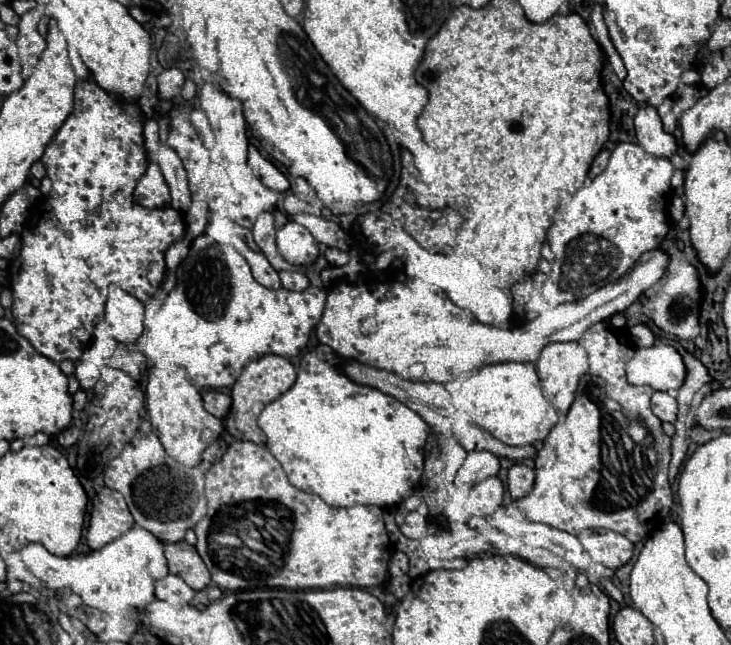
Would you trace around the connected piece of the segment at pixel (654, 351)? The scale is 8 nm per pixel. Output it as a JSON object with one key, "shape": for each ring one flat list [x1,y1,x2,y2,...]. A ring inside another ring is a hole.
{"shape":[[654,344,650,348,638,348,636,354,626,364,626,378,630,380,630,384,646,384,662,392,678,390,684,382,684,376,686,376,684,360,678,354,678,350,668,344]]}

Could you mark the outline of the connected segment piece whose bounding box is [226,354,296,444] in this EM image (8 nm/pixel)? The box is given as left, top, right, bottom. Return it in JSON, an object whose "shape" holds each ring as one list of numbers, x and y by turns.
{"shape":[[268,354,268,356,262,356,260,360,252,360,244,368,236,384,232,386,232,406,230,406,230,412,226,414,226,428,230,436,234,436,236,440,250,440,256,444,264,444,266,436,258,428,256,420,264,410,264,406,276,400,280,394,284,394,294,384,294,380,296,380,296,370,284,356]]}

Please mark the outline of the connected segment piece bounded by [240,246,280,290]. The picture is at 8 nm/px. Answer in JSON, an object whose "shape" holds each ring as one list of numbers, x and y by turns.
{"shape":[[242,246,240,248,240,254,248,260,248,264,250,264,250,268,252,268,252,276,254,276,254,280,256,282,260,282,262,286,266,286,266,288,280,288,280,276,278,276,278,272,270,266,270,262,268,262,268,258,262,254,262,252,254,252,254,250,250,250,248,246]]}

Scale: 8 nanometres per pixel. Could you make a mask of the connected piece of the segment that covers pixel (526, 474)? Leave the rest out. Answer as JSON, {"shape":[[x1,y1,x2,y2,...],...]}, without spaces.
{"shape":[[516,462,510,470,508,470,508,490,510,490,510,496,516,500,516,498,522,498,526,496,532,486,534,486,534,468,530,464,522,464,522,462]]}

